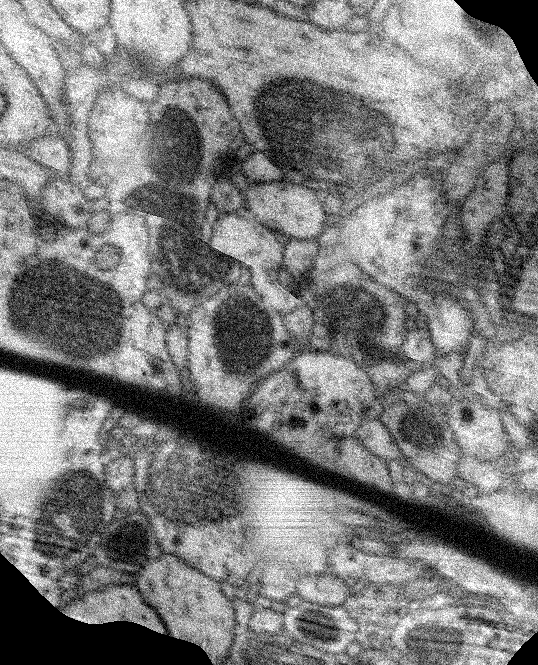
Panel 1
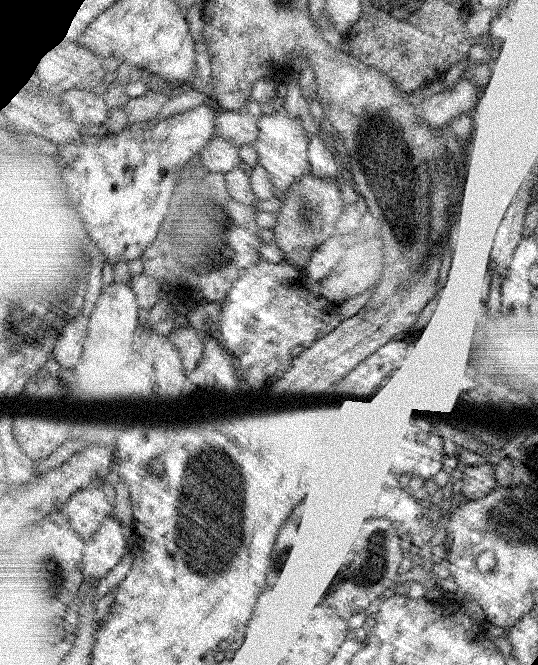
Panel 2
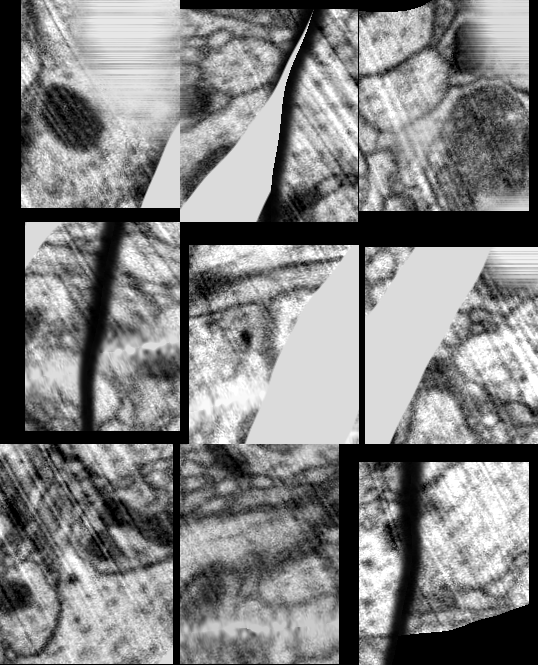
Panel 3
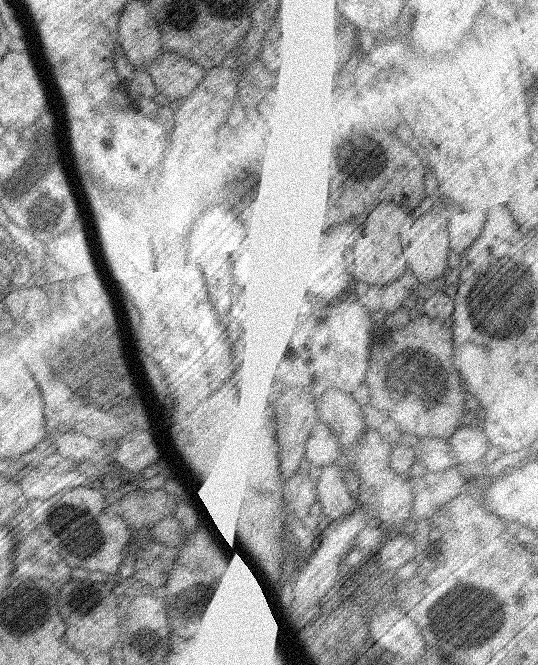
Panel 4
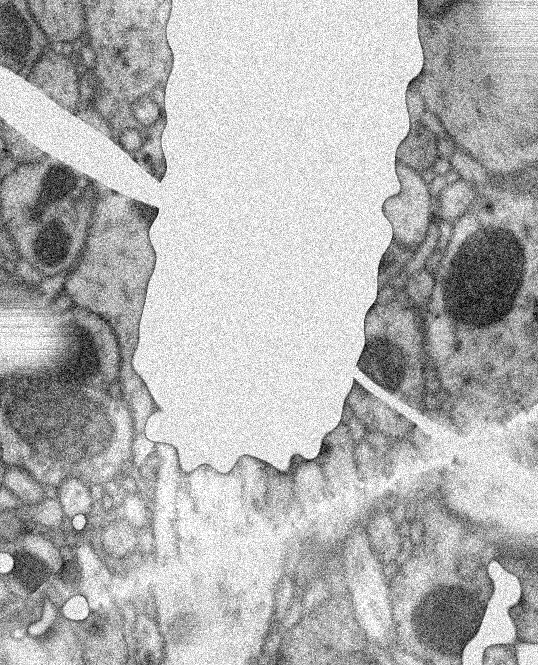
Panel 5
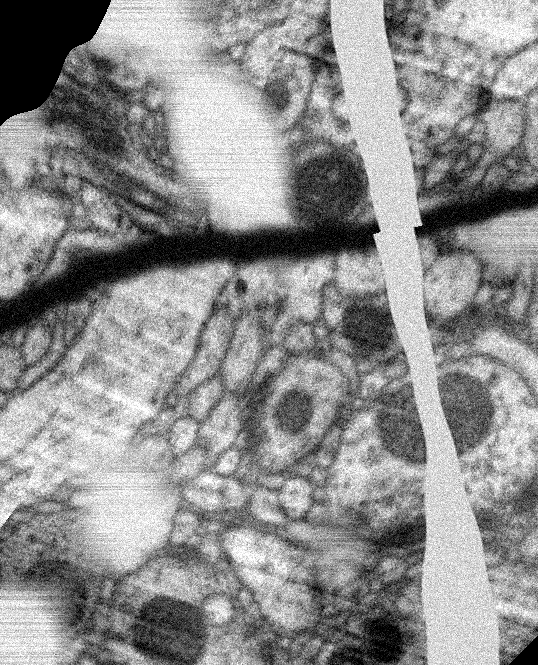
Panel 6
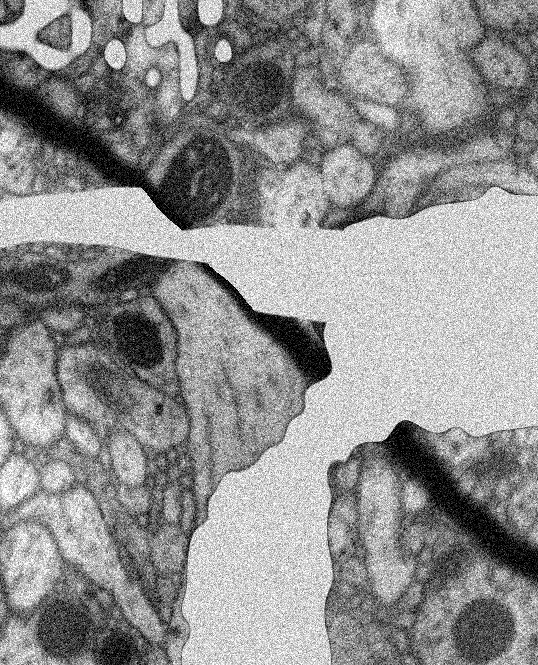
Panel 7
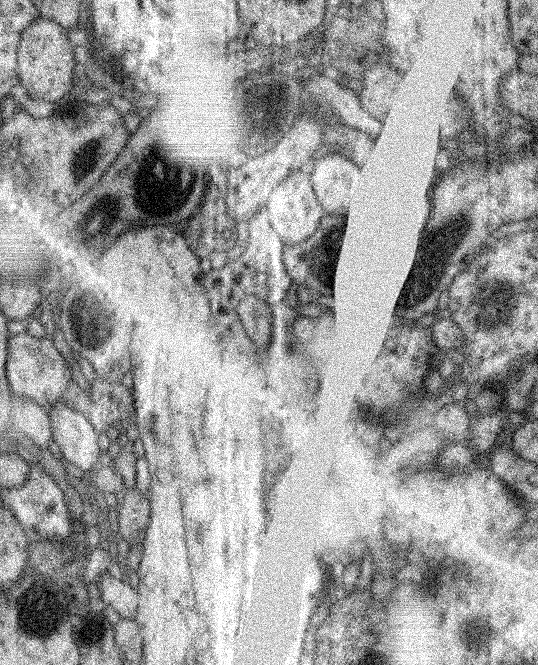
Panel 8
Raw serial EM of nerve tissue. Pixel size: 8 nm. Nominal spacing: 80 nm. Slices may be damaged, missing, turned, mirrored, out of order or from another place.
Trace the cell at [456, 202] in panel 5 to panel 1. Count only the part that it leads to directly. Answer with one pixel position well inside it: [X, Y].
[260, 168]

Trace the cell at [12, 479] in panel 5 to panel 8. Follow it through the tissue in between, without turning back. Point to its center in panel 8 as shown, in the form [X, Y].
[28, 418]

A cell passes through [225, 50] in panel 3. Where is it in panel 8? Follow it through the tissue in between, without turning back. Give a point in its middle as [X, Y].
[45, 57]

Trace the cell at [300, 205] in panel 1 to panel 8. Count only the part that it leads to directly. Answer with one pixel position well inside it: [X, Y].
[339, 184]

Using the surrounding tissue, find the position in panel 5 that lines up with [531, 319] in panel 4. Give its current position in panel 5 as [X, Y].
[504, 299]

